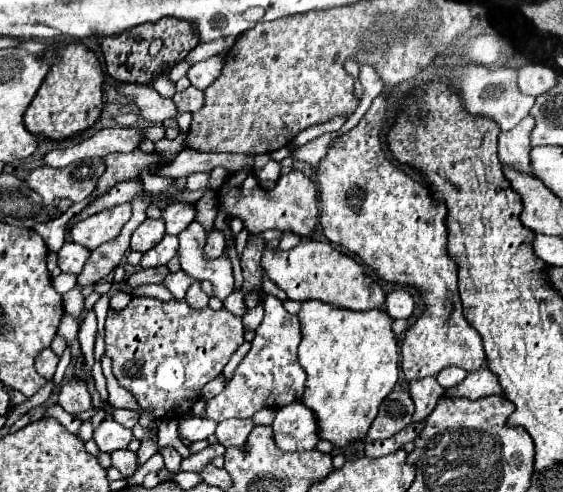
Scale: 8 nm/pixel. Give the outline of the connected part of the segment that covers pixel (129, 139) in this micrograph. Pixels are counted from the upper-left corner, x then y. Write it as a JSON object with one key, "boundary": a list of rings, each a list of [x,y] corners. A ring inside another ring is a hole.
{"boundary":[[[104,128],[96,132],[92,138],[82,140],[66,150],[52,150],[44,156],[46,166],[64,168],[72,162],[84,160],[84,158],[96,158],[106,156],[114,152],[130,152],[140,146],[144,140],[144,130],[140,128]]]}

